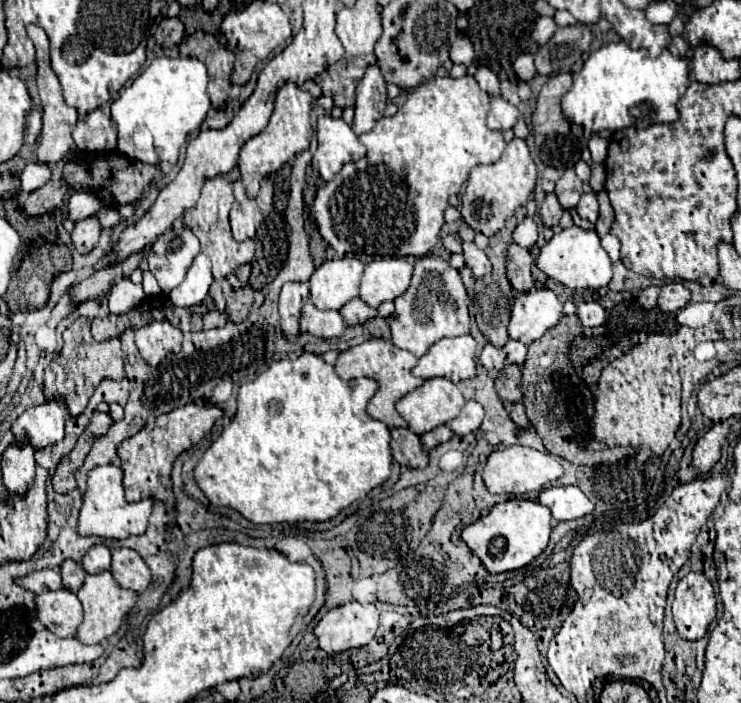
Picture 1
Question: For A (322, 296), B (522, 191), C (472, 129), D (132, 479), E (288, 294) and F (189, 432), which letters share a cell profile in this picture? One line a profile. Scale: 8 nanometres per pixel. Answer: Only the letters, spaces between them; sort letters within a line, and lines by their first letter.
A
B
C
D F
E

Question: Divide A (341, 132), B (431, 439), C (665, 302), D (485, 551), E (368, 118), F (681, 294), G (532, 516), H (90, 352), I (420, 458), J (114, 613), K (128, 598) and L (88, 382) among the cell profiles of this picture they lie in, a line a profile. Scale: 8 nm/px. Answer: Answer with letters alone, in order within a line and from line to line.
A
B
C F
D G
E
H L
I
J K

